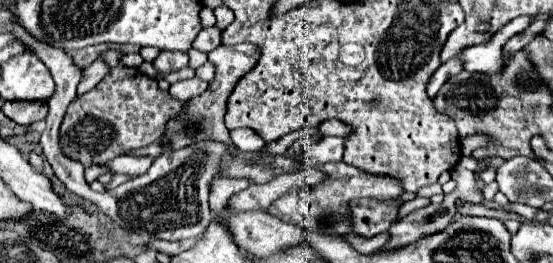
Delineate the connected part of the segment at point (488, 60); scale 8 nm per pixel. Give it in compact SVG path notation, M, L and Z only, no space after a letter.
M518 16L512 22L508 22L488 44L480 44L480 46L472 46L462 50L460 54L460 62L464 66L464 70L470 72L502 72L504 60L502 60L502 46L514 36L514 30L524 30L530 22L534 20L534 16Z

